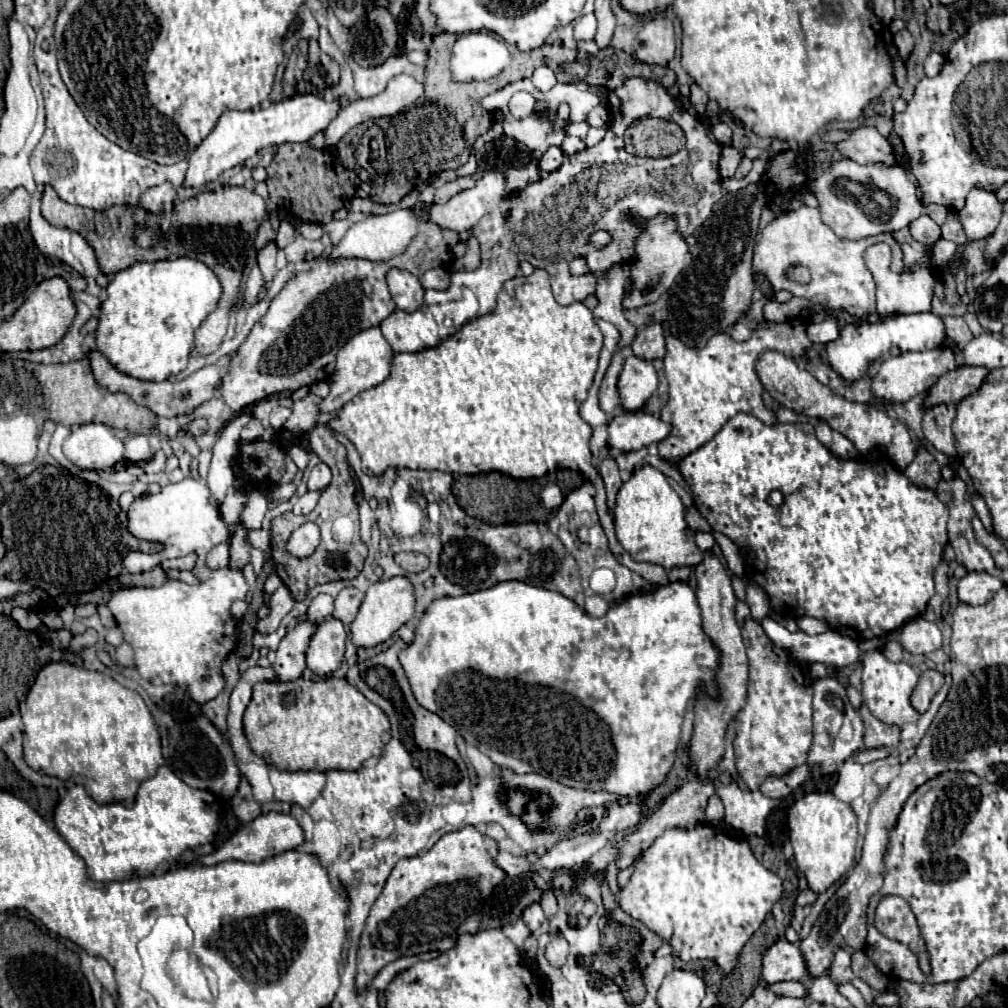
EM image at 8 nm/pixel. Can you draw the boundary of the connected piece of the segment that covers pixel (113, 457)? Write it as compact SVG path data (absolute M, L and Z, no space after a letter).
M88 423L72 429L64 441L64 455L80 469L106 471L122 459L124 445L108 425Z

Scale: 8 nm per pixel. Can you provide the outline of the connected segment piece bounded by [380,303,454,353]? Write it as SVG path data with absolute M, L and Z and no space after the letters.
M424 303L414 313L404 313L396 309L388 319L384 319L384 323L380 323L380 329L384 331L384 337L392 345L394 353L412 353L424 347L434 347L454 333L452 327L430 317L428 303Z

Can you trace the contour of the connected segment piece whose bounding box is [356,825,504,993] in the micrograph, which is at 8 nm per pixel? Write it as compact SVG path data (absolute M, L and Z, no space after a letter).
M476 827L446 833L426 853L406 857L392 869L380 897L370 909L358 947L356 991L362 993L382 967L406 955L426 951L448 951L462 933L476 933L480 905L504 879L504 871L494 865L498 843Z

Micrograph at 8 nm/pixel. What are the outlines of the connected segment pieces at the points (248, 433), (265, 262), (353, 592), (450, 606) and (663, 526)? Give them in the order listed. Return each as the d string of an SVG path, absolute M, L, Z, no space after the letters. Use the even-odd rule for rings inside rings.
M252 419L244 429L242 429L242 439L244 441L254 441L256 437L260 437L264 433L264 427L260 425L258 419Z
M270 241L258 253L258 265L260 265L260 271L262 271L264 279L266 279L266 287L270 287L270 283L272 283L272 279L276 275L276 267L274 267L276 265L276 251L278 251L276 243Z
M346 587L346 589L342 589L340 595L338 595L336 601L334 601L334 617L340 619L340 621L348 627L348 625L354 621L362 599L364 599L364 593L358 591L356 587Z
M502 581L502 583L498 583L498 585L490 587L490 589L482 589L482 591L476 591L476 593L466 593L466 595L460 595L460 597L440 597L440 599L434 599L434 601L428 605L428 611L424 611L424 615L422 615L422 619L420 619L416 631L414 631L412 643L410 643L406 649L400 651L400 663L402 663L402 667L404 667L404 671L406 671L406 677L408 677L410 685L412 685L412 691L414 691L416 701L418 701L424 709L428 709L428 711L440 715L440 719L444 719L446 723L452 723L452 727L464 737L466 743L478 747L478 749L480 749L484 755L488 755L498 767L504 767L504 769L510 769L510 771L516 771L516 773L538 773L538 775L556 779L556 781L560 781L560 783L564 783L564 785L568 785L568 787L576 787L576 789L610 791L610 793L616 793L616 795L622 795L622 797L638 797L638 795L642 795L642 793L650 793L656 785L660 785L660 783L666 779L666 775L668 775L668 771L670 771L670 767L672 767L672 763L674 763L674 753L676 753L676 749L678 749L678 745L680 745L680 727L682 727L686 703L690 701L690 697L694 697L694 695L698 695L698 693L702 691L702 681L704 681L704 685L706 685L706 689L708 689L710 693L716 693L716 681L714 681L714 679L716 679L716 671L718 671L718 651L716 651L716 647L712 645L712 641L706 637L706 633L702 631L700 609L698 609L694 591L690 589L690 585L680 583L680 581L678 581L678 583L670 583L670 585L666 585L666 587L656 587L656 591L652 591L652 593L636 593L636 595L630 595L630 597L626 597L624 601L614 603L614 605L610 607L610 611L608 611L604 617L600 617L600 619L588 617L582 609L578 609L578 605L576 605L572 599L568 599L568 597L556 593L556 591L548 591L548 589L542 589L542 587L526 585L526 583L522 583L522 581Z
M644 465L620 487L614 507L614 525L618 541L636 561L656 563L672 569L694 567L700 563L700 559L704 559L704 553L694 543L694 531L688 531L684 521L684 505L678 493L652 465Z

